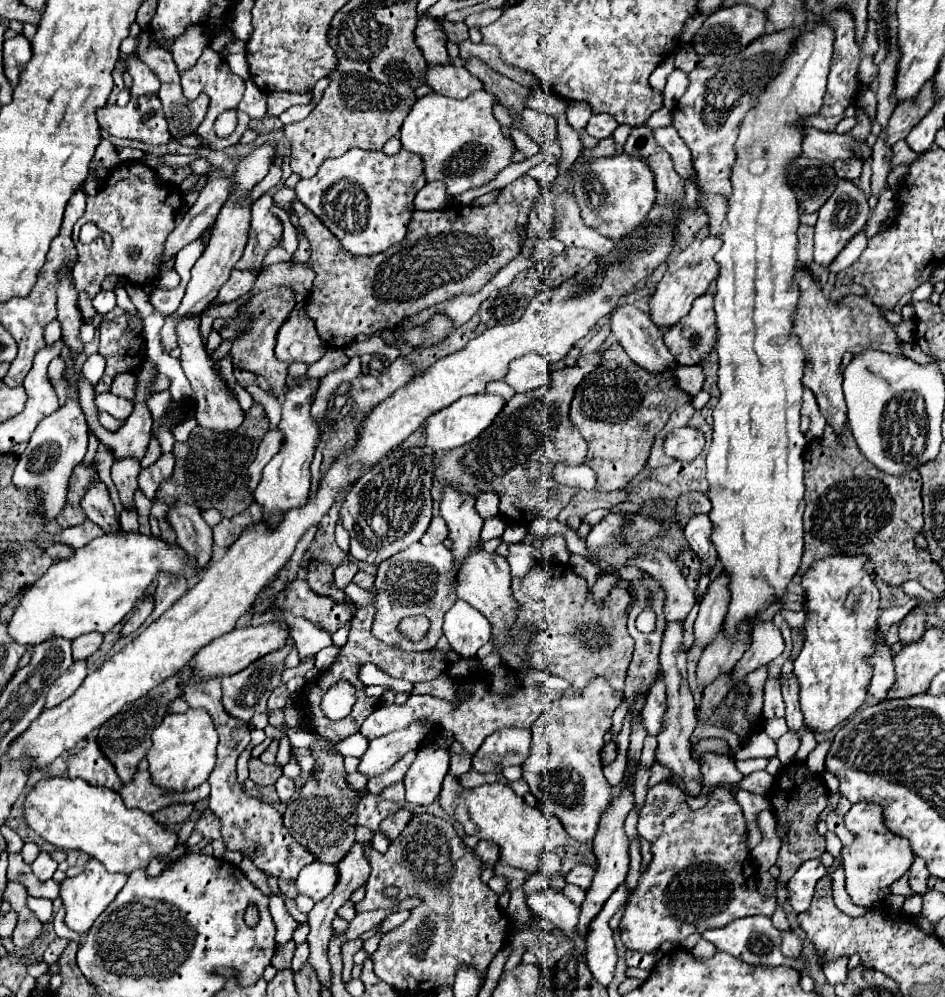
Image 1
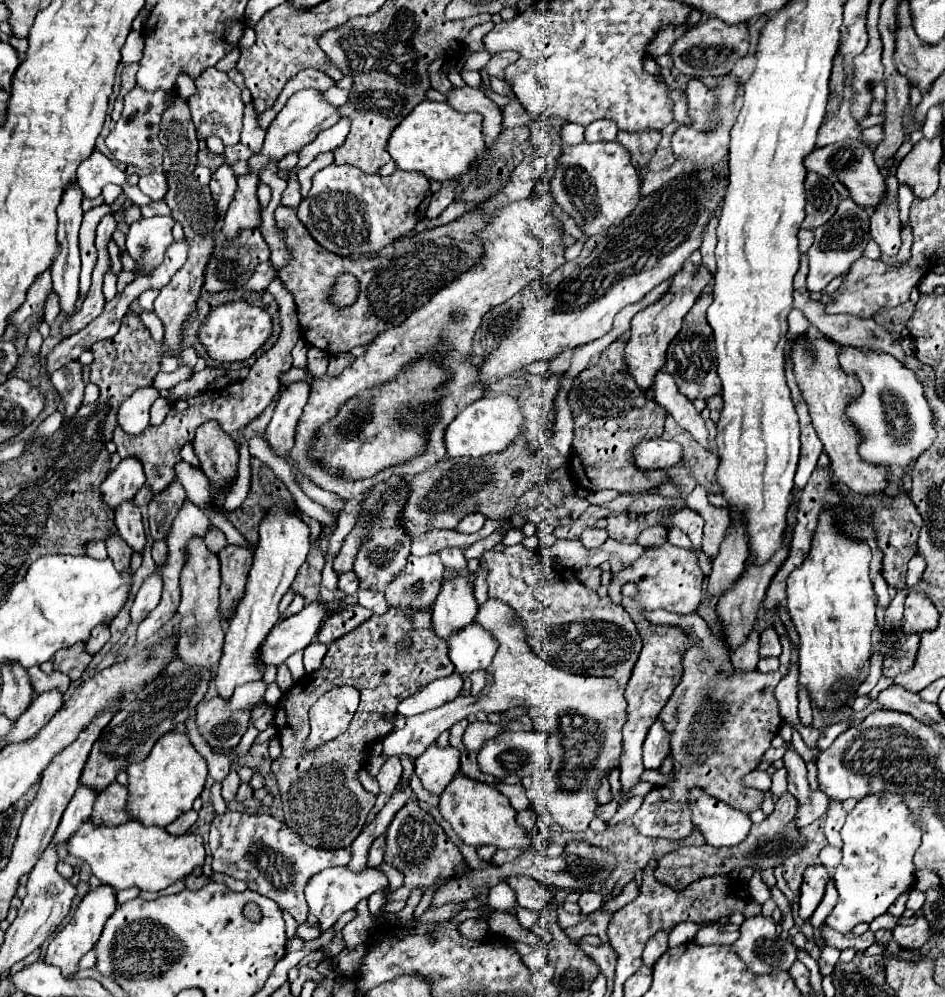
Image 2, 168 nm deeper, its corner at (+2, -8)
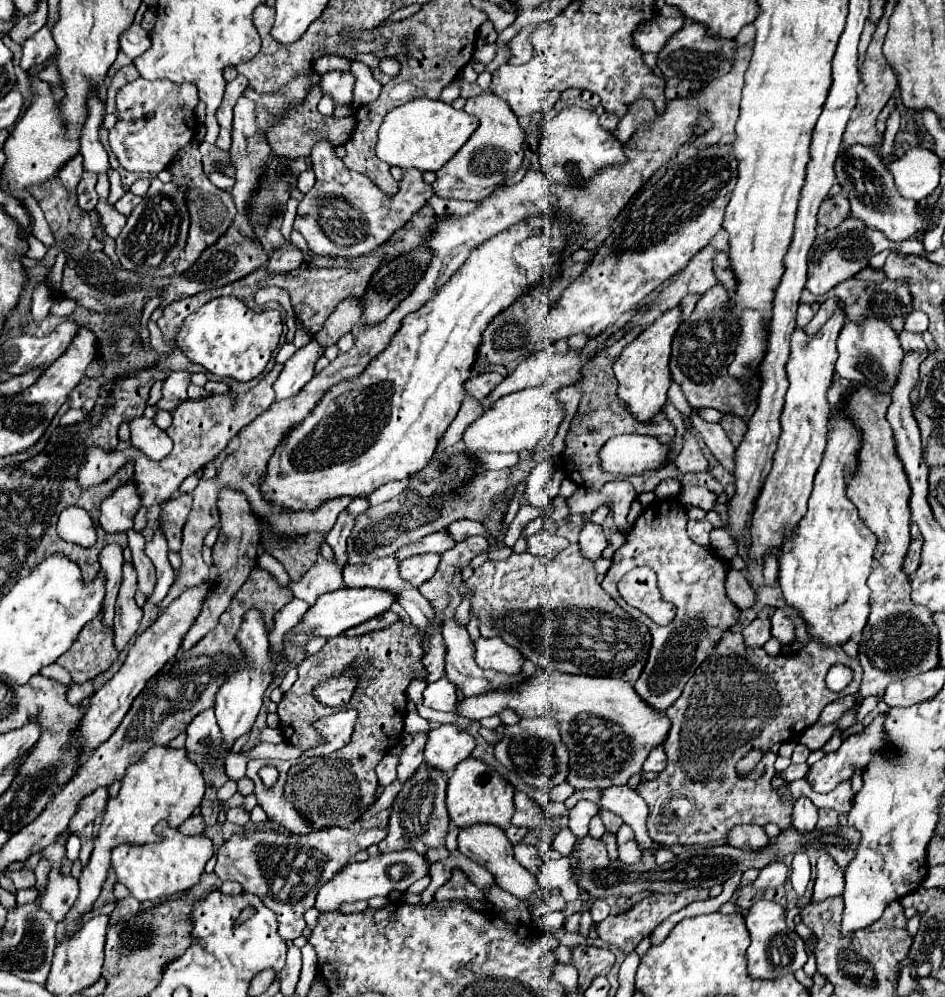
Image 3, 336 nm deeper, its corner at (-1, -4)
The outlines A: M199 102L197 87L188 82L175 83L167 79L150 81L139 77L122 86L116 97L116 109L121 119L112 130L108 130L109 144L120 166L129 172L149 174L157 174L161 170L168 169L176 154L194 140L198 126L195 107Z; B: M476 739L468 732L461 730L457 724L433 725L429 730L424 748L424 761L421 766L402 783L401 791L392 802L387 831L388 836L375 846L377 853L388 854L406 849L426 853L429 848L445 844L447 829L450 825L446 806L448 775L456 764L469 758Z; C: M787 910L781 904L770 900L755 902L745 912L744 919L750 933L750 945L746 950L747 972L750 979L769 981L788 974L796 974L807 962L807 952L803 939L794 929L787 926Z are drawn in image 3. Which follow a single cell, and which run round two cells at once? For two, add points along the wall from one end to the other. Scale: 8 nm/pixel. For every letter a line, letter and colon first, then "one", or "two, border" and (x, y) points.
A: one
B: two, border (424, 760), (430, 766), (437, 767), (447, 775)
C: one

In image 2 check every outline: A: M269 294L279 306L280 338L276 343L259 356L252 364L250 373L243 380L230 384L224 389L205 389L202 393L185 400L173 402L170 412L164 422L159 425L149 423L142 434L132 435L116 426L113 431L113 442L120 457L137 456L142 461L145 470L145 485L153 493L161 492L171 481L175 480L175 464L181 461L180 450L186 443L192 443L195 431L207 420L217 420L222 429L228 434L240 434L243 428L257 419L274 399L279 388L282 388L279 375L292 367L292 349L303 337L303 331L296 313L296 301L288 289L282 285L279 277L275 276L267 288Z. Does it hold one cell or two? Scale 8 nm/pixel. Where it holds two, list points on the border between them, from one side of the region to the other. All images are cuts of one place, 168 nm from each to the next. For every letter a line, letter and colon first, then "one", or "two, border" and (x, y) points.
A: one

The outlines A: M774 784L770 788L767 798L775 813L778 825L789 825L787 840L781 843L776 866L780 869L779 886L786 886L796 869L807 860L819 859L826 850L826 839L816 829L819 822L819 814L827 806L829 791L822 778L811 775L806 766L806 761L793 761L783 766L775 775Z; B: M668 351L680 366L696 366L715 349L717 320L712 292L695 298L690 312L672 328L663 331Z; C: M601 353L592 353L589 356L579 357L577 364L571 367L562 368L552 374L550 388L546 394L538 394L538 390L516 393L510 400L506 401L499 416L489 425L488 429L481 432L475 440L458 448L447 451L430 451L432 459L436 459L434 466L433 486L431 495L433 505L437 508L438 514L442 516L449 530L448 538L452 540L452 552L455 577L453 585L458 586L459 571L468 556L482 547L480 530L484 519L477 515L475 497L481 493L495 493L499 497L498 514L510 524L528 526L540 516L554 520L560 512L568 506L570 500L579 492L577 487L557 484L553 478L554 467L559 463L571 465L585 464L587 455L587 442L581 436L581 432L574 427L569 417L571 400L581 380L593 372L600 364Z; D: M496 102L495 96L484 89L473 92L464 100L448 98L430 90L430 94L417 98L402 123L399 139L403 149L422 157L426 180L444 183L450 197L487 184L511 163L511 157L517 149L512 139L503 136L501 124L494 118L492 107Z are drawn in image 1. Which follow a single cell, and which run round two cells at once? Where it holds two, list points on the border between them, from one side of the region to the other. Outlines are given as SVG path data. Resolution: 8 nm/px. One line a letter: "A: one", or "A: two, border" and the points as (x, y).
A: one
B: one
C: two, border (474, 497), (448, 486), (441, 493), (435, 506)
D: one

